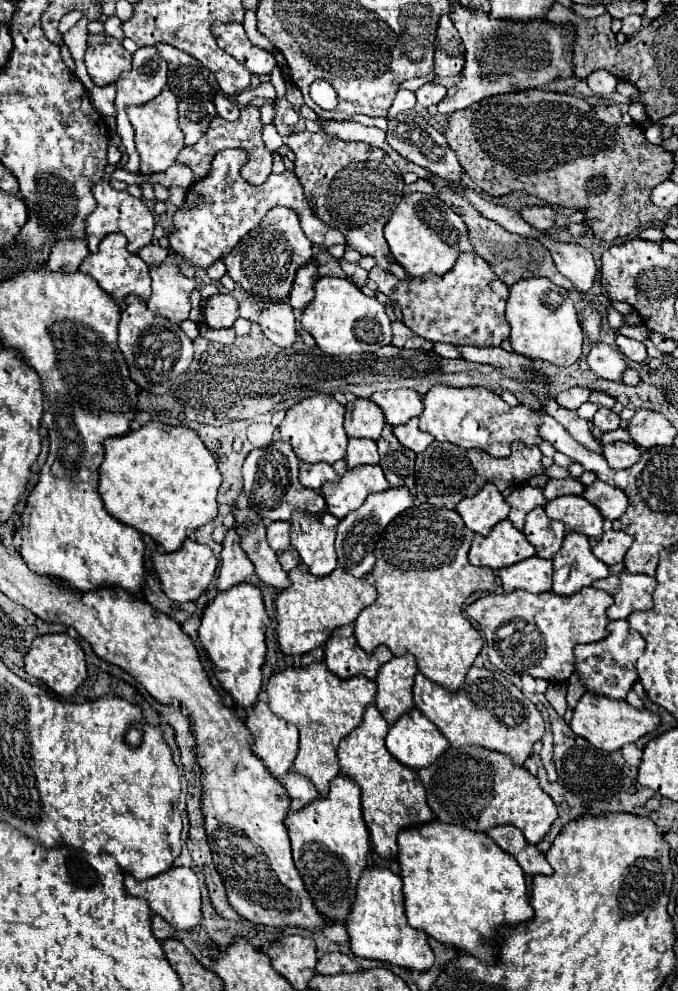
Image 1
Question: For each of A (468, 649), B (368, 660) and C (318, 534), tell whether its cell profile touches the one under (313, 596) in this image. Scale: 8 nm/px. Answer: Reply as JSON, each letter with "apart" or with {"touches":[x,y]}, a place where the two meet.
{"A":{"touches":[369,604]},"B":{"touches":[334,629]},"C":{"touches":[315,574]}}

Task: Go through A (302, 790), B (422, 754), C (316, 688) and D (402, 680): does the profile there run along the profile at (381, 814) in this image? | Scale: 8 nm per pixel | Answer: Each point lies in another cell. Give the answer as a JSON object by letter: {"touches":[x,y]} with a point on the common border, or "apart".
{"A":"apart","B":{"touches":[394,756]},"C":{"touches":[348,734]},"D":{"touches":[381,714]}}

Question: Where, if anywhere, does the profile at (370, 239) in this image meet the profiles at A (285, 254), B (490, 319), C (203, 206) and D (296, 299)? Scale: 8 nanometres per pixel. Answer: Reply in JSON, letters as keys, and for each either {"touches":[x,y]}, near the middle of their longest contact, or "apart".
{"A":"apart","B":{"touches":[381,267]},"C":{"touches":[330,226]},"D":"apart"}

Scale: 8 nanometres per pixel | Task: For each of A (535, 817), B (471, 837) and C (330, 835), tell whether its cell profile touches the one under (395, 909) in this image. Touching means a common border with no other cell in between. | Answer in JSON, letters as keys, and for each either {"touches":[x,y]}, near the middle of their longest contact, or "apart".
{"A":"apart","B":{"touches":[404,910]},"C":{"touches":[354,895]}}

